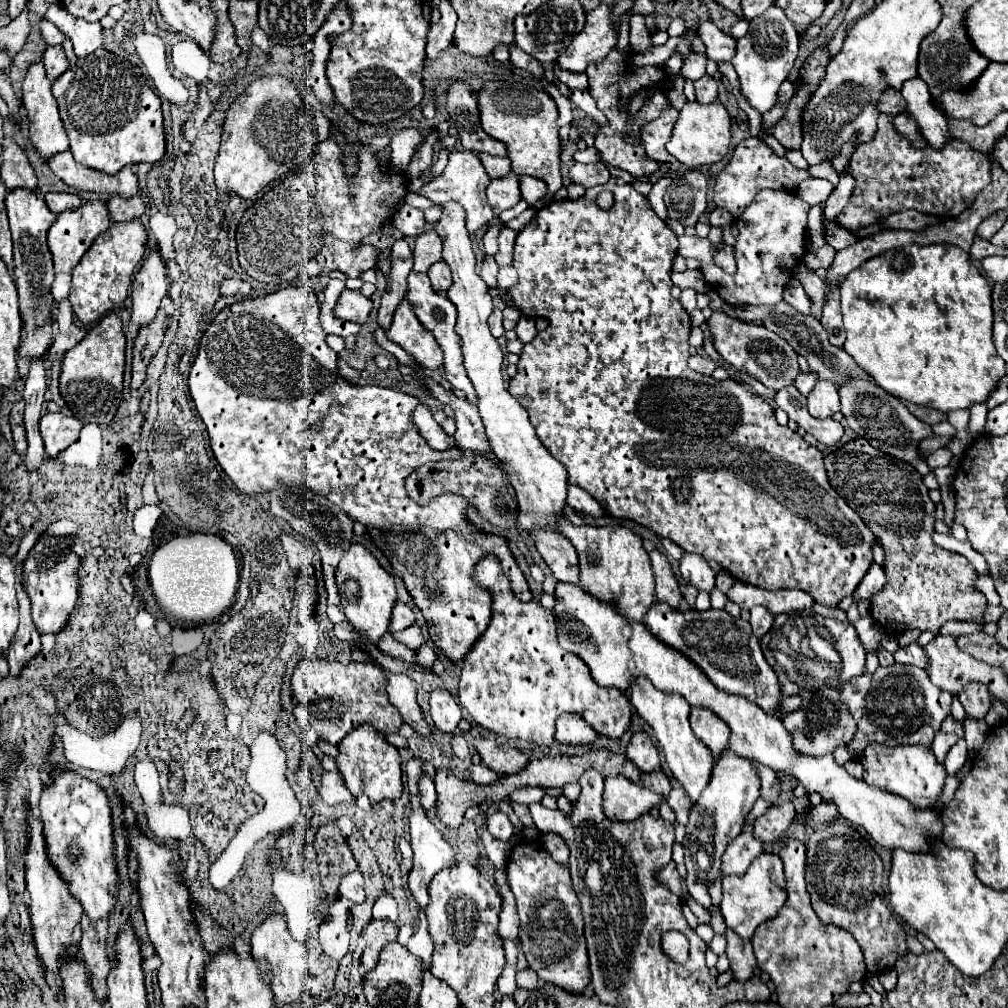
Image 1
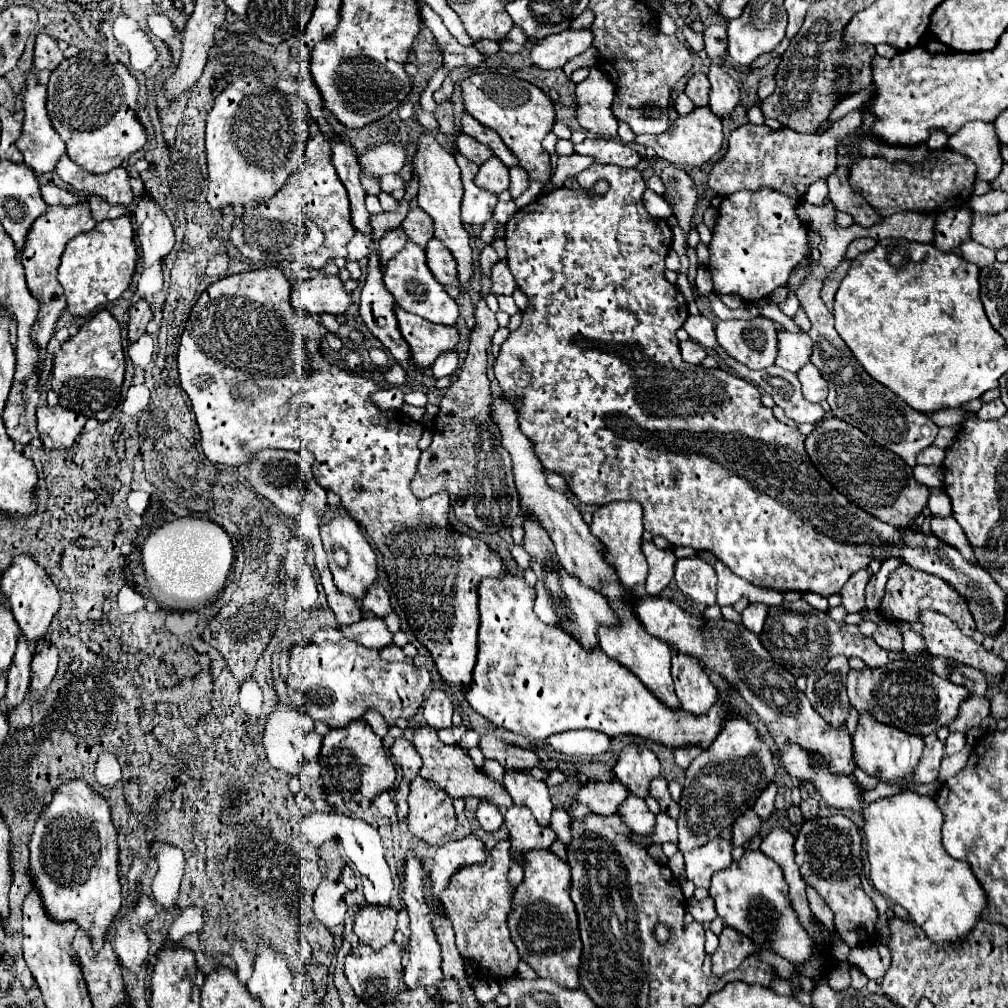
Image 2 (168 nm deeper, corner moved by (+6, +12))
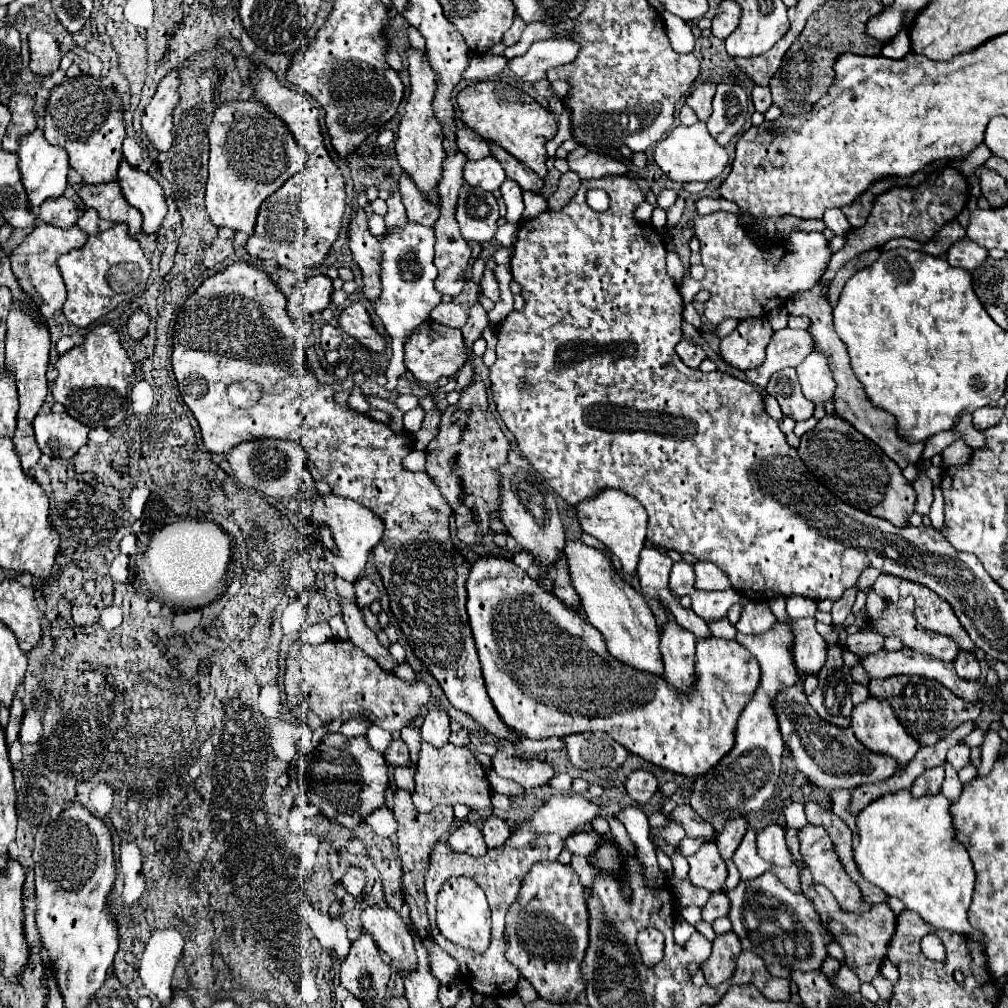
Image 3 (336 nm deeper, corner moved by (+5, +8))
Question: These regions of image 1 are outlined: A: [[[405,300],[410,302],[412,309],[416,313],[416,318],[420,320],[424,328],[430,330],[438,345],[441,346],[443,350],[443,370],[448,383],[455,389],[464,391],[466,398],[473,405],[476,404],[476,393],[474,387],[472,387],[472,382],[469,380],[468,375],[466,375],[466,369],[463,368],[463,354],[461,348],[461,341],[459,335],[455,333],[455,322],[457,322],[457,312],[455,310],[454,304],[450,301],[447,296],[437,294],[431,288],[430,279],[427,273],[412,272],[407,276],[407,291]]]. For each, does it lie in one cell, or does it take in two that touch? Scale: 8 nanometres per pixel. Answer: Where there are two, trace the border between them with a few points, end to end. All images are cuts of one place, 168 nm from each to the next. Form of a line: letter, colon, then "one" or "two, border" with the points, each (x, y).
A: one

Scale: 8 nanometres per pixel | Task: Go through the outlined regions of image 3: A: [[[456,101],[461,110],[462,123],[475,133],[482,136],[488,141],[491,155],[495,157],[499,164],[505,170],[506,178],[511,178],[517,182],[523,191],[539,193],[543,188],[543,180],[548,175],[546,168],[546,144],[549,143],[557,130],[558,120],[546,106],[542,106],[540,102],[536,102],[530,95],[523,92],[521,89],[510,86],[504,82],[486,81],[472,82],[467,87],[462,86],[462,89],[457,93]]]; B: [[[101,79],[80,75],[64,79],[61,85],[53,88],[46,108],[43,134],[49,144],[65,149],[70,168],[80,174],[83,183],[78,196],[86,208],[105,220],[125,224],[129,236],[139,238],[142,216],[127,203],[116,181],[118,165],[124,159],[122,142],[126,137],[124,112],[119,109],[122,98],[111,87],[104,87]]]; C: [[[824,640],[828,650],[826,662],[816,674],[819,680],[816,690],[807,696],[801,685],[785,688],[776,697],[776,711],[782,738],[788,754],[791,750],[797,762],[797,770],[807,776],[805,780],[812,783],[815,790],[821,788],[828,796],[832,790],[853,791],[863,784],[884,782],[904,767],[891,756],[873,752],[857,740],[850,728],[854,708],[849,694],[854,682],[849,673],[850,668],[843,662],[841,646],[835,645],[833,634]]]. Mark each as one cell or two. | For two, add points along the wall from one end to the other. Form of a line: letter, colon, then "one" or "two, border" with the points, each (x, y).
A: two, border (488, 142), (492, 141), (500, 145), (543, 179)
B: two, border (115, 181), (107, 181), (100, 184), (83, 183)
C: two, border (807, 696), (808, 705), (822, 720), (836, 724), (839, 727), (849, 727)

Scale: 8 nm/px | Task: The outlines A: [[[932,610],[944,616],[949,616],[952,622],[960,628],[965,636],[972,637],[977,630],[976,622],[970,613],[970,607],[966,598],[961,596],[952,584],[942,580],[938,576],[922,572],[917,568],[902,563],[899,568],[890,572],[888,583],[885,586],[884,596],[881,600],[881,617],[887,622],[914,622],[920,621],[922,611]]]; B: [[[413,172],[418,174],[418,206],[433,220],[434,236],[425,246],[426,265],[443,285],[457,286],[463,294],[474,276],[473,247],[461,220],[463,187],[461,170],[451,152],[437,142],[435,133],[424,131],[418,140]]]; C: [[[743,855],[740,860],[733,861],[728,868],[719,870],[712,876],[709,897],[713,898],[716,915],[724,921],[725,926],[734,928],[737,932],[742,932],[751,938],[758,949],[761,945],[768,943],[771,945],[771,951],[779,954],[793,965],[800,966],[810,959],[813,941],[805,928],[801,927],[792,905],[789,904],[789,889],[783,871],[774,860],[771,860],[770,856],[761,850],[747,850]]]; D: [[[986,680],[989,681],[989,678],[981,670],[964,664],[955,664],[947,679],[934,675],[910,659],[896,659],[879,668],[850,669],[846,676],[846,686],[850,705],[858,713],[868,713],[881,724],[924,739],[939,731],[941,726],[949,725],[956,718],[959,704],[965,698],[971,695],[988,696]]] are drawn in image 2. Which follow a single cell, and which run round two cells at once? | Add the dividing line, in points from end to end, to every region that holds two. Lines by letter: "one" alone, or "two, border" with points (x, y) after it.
A: one
B: two, border (433, 237), (451, 253), (456, 265), (457, 285)
C: one
D: two, border (949, 679), (962, 686), (970, 695)

